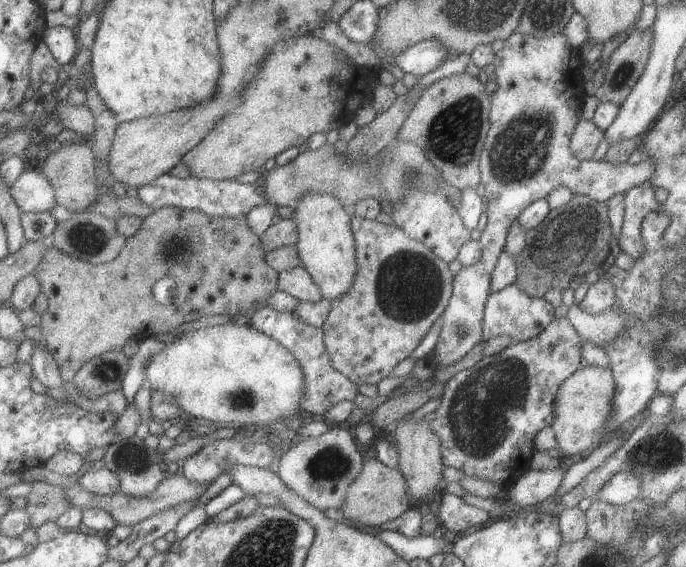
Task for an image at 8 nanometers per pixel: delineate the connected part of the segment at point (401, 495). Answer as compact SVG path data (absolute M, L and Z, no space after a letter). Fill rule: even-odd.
M374 458L366 462L361 476L355 480L355 484L351 484L347 502L343 504L342 514L347 522L361 524L361 528L373 530L381 524L395 521L402 516L413 507L412 502L407 478L400 468L390 468L381 460Z

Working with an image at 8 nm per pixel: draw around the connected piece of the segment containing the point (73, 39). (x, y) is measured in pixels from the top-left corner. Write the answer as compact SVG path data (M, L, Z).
M65 26L47 28L44 42L60 65L69 64L77 56L79 46L77 31Z

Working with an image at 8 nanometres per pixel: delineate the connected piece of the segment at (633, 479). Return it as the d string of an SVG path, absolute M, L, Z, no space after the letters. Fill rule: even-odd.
M619 472L597 492L595 498L613 505L623 505L636 499L641 488L641 480L629 472Z

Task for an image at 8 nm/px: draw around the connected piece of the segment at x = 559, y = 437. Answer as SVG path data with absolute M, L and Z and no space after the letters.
M587 365L579 368L566 380L559 384L553 408L551 428L555 433L555 442L561 459L565 461L579 460L585 450L595 449L612 435L605 432L605 424L611 412L611 398L615 394L615 382L610 368Z

